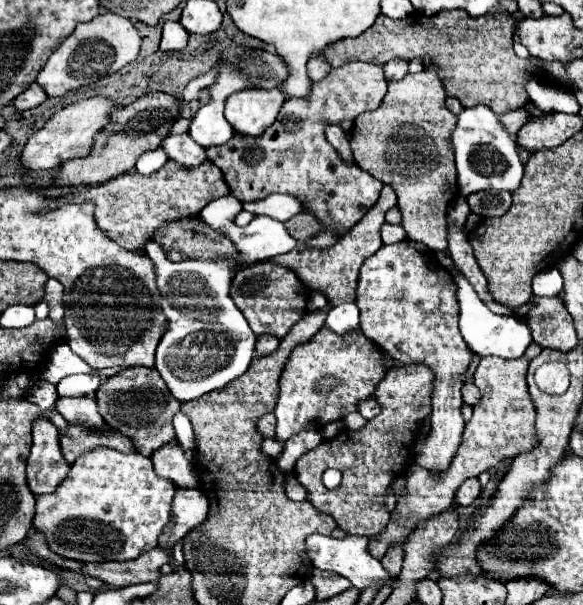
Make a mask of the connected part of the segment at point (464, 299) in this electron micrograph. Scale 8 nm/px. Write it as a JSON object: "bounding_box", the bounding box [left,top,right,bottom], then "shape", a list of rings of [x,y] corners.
{"bounding_box":[451,268,533,358],"shape":[[[451,268],[451,276],[455,280],[457,286],[457,300],[459,300],[459,328],[463,334],[463,340],[467,342],[467,346],[471,348],[473,354],[477,356],[499,356],[499,358],[521,358],[527,350],[527,346],[533,342],[531,338],[531,330],[527,326],[527,322],[517,320],[515,316],[499,316],[493,314],[477,296],[477,292],[473,290],[471,282],[457,270]]]}

